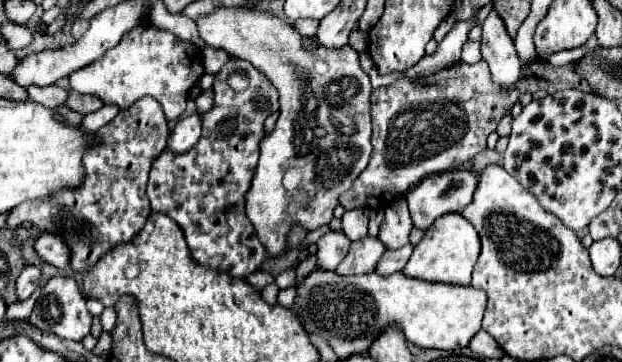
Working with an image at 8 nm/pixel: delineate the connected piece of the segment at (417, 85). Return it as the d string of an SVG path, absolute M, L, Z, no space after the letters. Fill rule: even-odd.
M541 58L521 66L521 76L513 84L513 96L491 80L485 60L477 64L457 62L429 78L399 80L393 86L373 90L373 154L361 178L341 194L339 204L345 210L377 210L385 206L393 194L409 192L421 178L459 168L485 150L487 136L495 132L499 120L519 102L521 94L545 88L579 88L595 94L589 82L575 72L575 66L551 66Z

